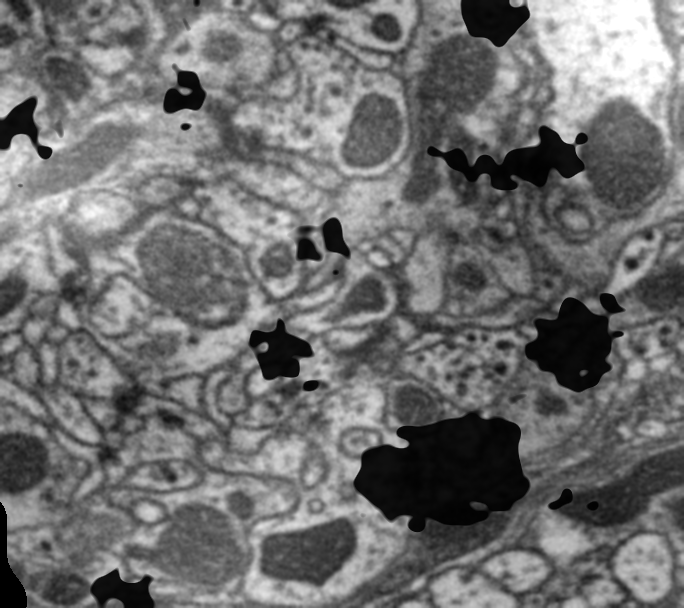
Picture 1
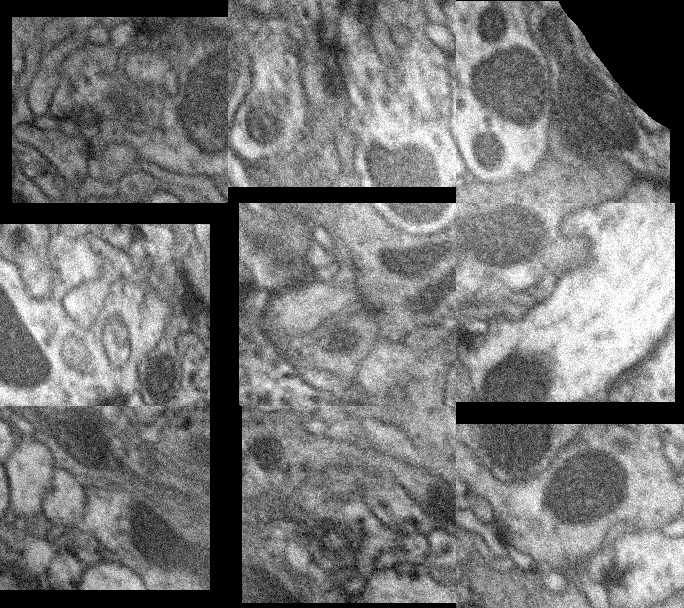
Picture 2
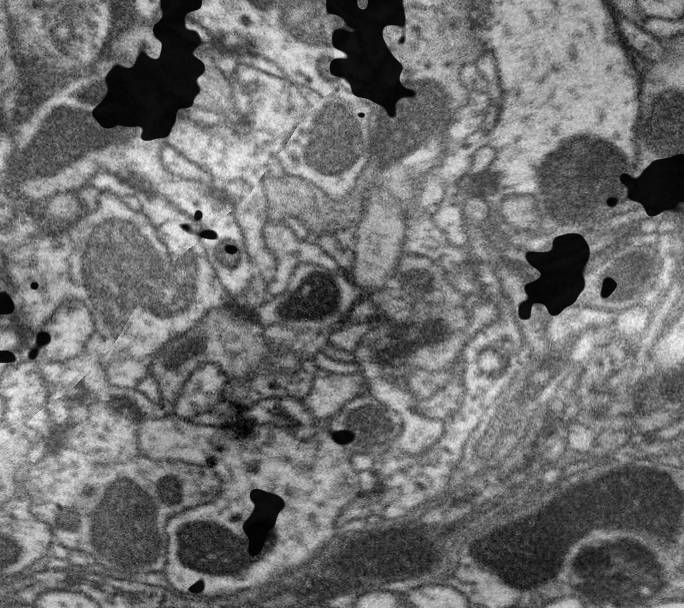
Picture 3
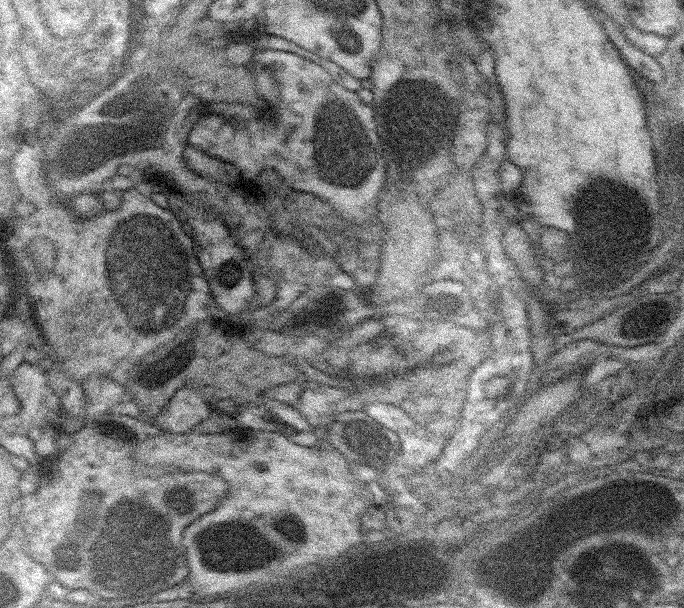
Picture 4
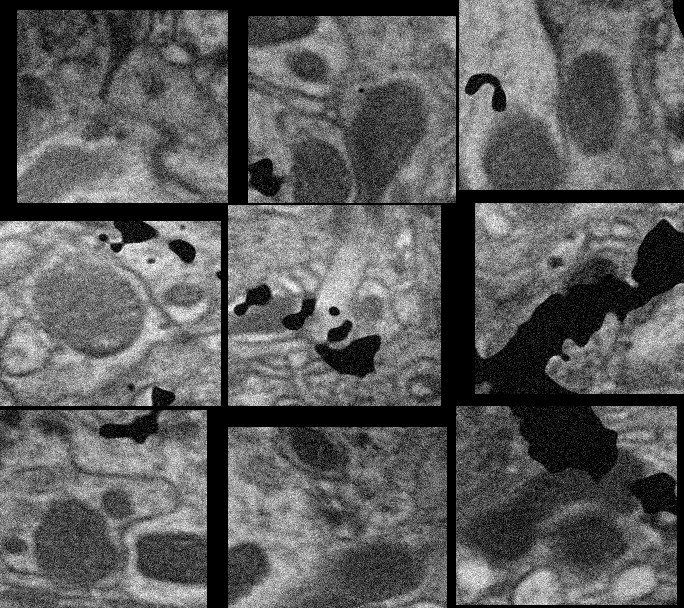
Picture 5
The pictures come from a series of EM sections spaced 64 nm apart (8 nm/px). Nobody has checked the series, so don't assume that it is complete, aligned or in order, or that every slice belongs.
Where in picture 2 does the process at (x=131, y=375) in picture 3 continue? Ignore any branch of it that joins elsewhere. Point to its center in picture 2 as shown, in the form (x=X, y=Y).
(x=118, y=158)

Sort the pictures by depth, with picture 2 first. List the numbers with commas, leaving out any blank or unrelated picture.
2, 1, 5, 3, 4

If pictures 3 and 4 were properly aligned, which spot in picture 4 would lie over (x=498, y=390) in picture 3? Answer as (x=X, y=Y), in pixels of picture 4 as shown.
(x=499, y=414)

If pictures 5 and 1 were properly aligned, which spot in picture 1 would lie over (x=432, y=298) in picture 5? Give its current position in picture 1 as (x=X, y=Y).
(x=540, y=269)

